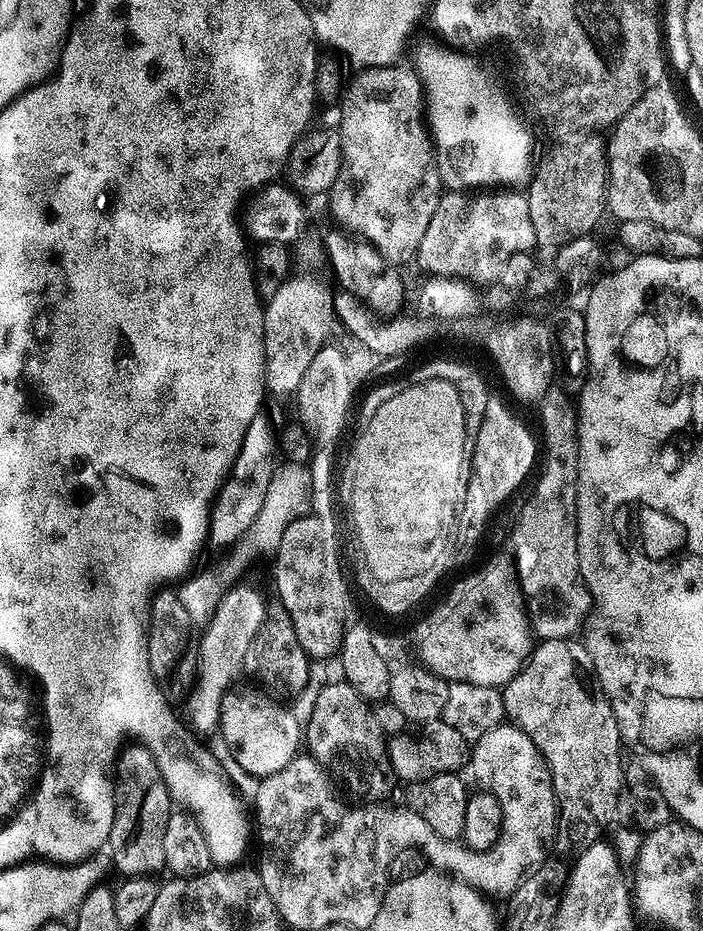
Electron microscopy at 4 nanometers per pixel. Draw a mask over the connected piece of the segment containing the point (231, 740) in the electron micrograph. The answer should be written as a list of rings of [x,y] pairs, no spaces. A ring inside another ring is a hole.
[[[230,687],[221,698],[218,732],[221,732],[237,764],[256,778],[263,778],[277,772],[297,755],[302,724],[294,718],[291,709],[280,706],[280,702],[265,691],[238,687]]]

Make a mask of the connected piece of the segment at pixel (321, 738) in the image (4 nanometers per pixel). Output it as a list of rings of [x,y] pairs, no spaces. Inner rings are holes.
[[[329,682],[317,695],[312,717],[306,723],[306,744],[307,740],[307,755],[320,763],[320,767],[335,777],[337,781],[340,779],[348,787],[349,794],[360,799],[357,801],[383,801],[384,795],[391,790],[392,784],[394,785],[392,766],[388,757],[388,740],[384,731],[378,726],[375,711],[370,707],[369,701],[363,700],[349,684]]]

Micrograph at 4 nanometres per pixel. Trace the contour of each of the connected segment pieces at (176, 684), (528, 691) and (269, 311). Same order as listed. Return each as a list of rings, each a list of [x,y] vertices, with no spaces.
[[[161,590],[152,597],[148,616],[148,657],[162,694],[169,702],[187,701],[197,678],[198,636],[176,590]]]
[[[576,638],[540,640],[533,647],[519,674],[509,684],[505,684],[502,691],[505,717],[522,729],[530,742],[534,742],[552,775],[556,795],[554,848],[556,844],[558,851],[568,852],[572,848],[572,840],[599,841],[600,824],[606,823],[608,819],[611,821],[616,811],[620,784],[624,780],[624,764],[620,760],[622,741],[614,710],[600,689],[592,659],[583,643]]]
[[[292,274],[282,282],[282,286],[278,286],[273,296],[267,297],[263,305],[264,370],[266,384],[271,391],[273,388],[276,392],[295,393],[314,354],[326,347],[337,323],[334,288],[329,284],[316,276]]]

